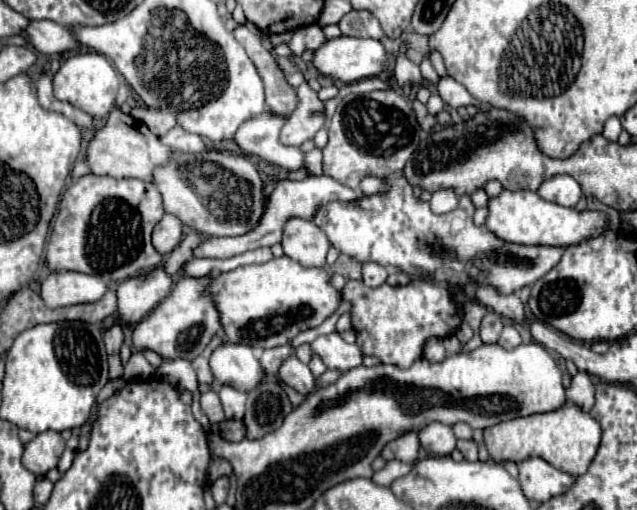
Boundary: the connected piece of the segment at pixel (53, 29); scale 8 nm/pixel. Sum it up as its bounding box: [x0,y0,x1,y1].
[22,21,78,55]

